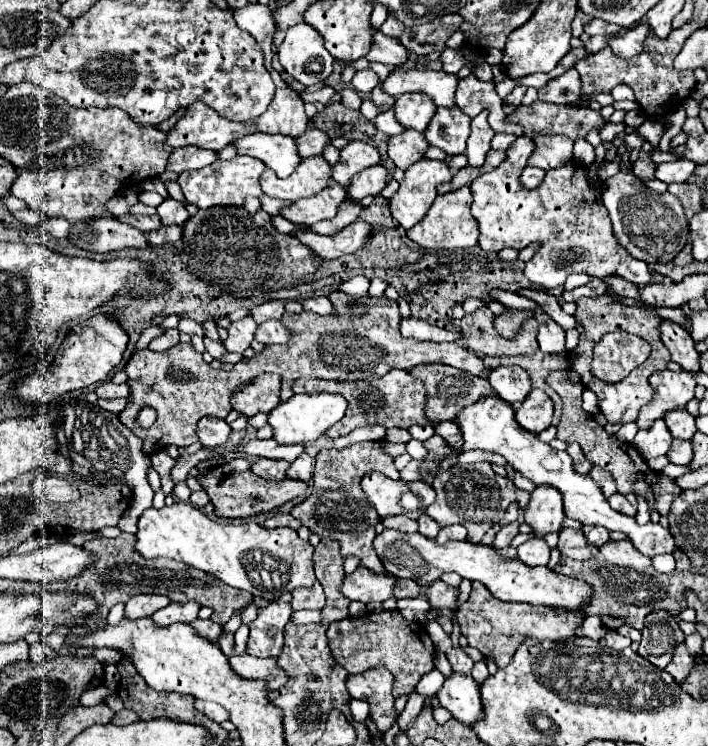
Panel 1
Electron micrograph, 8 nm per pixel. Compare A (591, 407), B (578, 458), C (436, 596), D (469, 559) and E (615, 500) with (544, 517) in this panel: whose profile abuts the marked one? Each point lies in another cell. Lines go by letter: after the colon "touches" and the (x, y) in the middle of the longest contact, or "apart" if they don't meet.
A: apart
B: apart
C: apart
D: apart
E: apart

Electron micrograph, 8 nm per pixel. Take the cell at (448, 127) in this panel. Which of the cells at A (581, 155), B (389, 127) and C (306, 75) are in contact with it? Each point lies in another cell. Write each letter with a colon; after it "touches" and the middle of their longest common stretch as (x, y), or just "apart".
A: apart
B: apart
C: apart

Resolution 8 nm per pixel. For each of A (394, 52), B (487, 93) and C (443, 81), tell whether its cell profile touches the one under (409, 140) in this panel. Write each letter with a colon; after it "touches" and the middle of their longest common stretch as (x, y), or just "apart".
A: apart
B: apart
C: apart

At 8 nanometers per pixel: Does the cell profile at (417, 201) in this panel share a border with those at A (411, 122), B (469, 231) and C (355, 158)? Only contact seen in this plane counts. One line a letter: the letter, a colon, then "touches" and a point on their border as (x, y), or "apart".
A: apart
B: touches (424, 215)
C: apart

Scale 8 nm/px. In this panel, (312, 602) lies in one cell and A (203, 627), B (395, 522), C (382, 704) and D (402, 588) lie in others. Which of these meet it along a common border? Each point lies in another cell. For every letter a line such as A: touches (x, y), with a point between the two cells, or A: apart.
A: apart
B: apart
C: apart
D: apart

